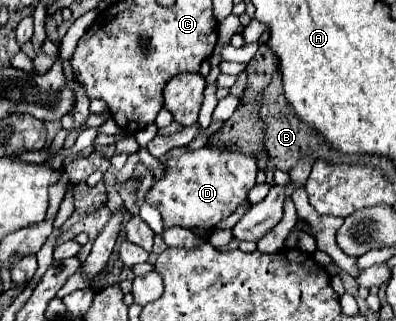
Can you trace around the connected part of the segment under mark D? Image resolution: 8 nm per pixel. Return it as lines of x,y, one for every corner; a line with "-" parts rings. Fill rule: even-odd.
209,145
199,151
185,151
183,147
177,147
171,149
167,157
165,177
155,181
145,195
145,201
161,211
165,227
181,225
185,229
211,231
219,221
227,219
247,203
247,193
255,185
255,157
237,151
213,149

